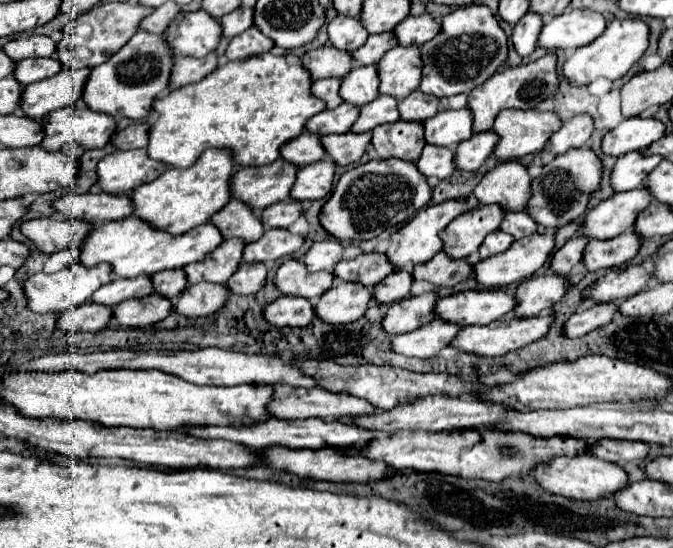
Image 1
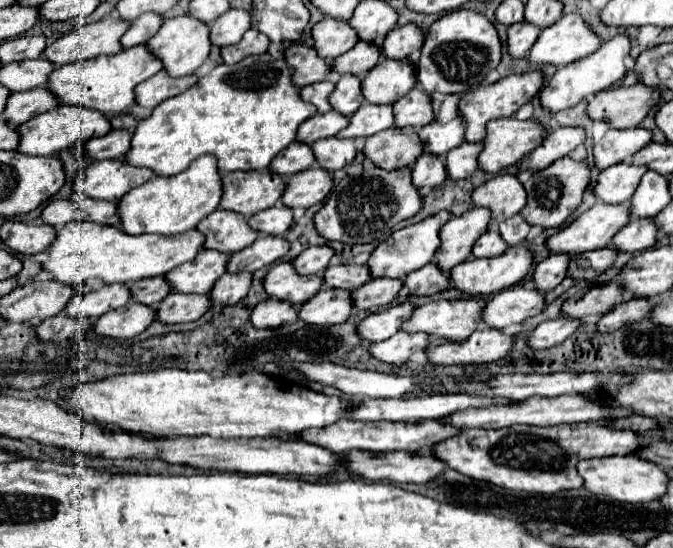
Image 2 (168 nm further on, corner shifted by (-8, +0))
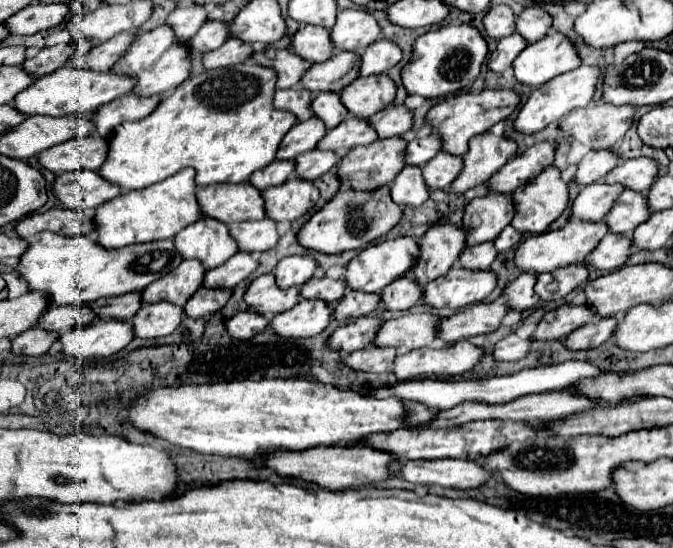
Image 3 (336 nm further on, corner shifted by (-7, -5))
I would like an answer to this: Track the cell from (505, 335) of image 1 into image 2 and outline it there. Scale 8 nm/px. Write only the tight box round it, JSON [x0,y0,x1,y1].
[427,329,515,365]

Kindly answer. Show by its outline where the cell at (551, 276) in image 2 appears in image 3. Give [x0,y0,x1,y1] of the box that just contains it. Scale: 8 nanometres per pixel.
[502,274,536,310]

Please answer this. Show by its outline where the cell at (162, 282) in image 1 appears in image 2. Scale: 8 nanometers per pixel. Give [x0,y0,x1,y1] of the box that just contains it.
[129,277,173,307]

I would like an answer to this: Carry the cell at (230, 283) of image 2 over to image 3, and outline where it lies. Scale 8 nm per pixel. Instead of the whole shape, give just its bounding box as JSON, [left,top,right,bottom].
[184,288,230,318]

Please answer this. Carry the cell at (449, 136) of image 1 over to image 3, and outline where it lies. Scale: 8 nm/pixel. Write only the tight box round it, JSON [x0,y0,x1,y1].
[404,134,442,166]

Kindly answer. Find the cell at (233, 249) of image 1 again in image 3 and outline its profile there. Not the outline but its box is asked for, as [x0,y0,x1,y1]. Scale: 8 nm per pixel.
[142,260,206,306]

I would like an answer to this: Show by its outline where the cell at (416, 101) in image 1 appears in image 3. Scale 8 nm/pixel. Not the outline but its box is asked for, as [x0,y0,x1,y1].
[368,104,412,138]

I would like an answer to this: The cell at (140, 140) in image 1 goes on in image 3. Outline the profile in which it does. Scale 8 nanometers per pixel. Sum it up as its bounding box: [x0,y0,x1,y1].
[38,136,108,172]

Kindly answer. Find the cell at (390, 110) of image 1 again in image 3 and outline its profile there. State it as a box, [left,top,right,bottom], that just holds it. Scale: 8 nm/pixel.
[316,116,376,150]

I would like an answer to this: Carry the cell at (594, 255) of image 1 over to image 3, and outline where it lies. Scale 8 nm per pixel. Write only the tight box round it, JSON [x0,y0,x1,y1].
[534,264,588,300]

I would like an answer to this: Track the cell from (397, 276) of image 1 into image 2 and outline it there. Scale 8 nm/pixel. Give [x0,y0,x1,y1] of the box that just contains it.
[353,277,403,309]

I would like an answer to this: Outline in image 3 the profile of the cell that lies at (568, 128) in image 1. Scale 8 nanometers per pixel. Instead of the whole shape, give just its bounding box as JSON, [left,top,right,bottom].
[488,142,554,194]

